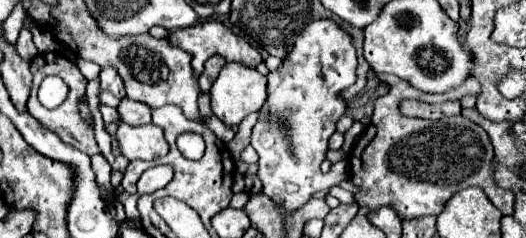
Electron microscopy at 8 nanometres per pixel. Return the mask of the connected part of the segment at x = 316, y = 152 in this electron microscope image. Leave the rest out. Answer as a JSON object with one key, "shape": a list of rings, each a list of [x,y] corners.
{"shape":[[[316,19],[308,27],[304,27],[304,31],[296,37],[292,51],[282,61],[282,65],[267,75],[268,98],[262,107],[262,123],[258,117],[250,145],[260,155],[258,177],[264,185],[264,193],[272,197],[276,203],[284,205],[284,209],[288,211],[302,207],[312,197],[312,193],[320,189],[330,189],[344,179],[344,177],[324,177],[320,165],[326,159],[328,139],[336,131],[338,119],[346,113],[346,101],[340,93],[356,83],[356,67],[358,67],[358,57],[356,57],[356,47],[352,43],[352,35],[330,19]]]}

